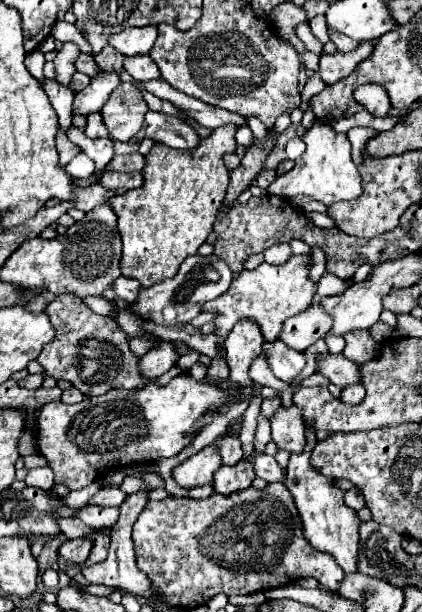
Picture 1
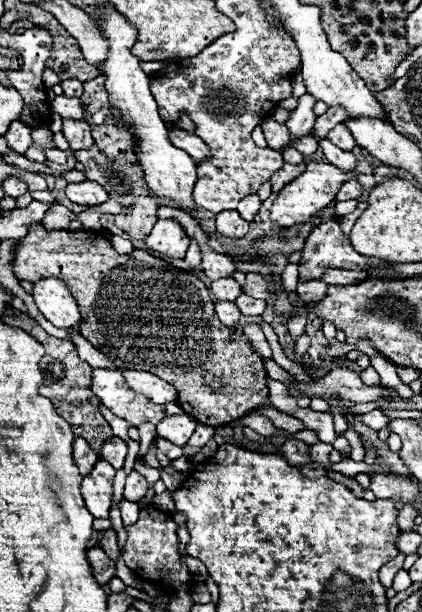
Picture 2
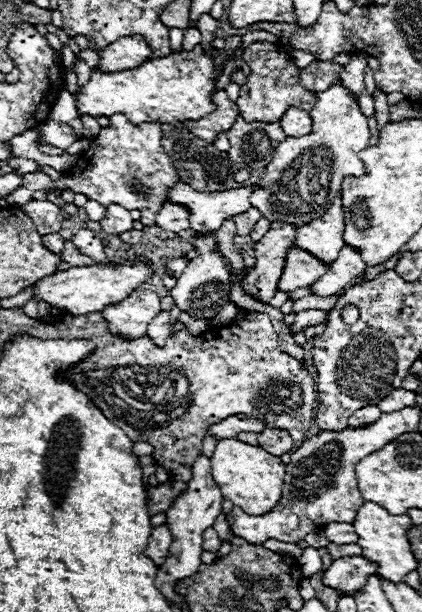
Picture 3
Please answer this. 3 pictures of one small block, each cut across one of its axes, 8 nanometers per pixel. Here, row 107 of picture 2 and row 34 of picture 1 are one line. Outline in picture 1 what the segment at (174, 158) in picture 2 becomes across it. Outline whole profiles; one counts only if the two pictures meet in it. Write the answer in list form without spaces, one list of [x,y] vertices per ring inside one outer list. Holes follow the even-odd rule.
[[[136,26],[112,34],[108,42],[124,56],[136,56],[136,54],[148,54],[156,42],[156,36],[158,36],[156,26],[142,26],[142,28]]]

